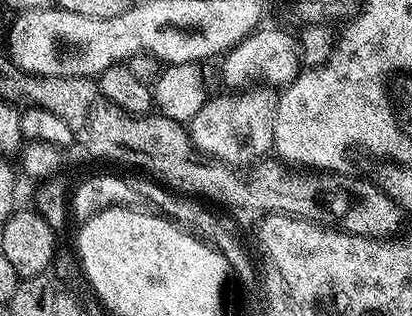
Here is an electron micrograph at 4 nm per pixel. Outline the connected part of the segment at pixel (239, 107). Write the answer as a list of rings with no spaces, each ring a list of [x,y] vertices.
[[[247,88],[242,92],[225,92],[225,95],[219,98],[210,97],[187,124],[189,139],[193,141],[193,149],[204,155],[206,159],[216,160],[230,168],[249,165],[252,167],[260,163],[266,157],[264,154],[273,150],[278,97],[278,91],[273,88]]]

